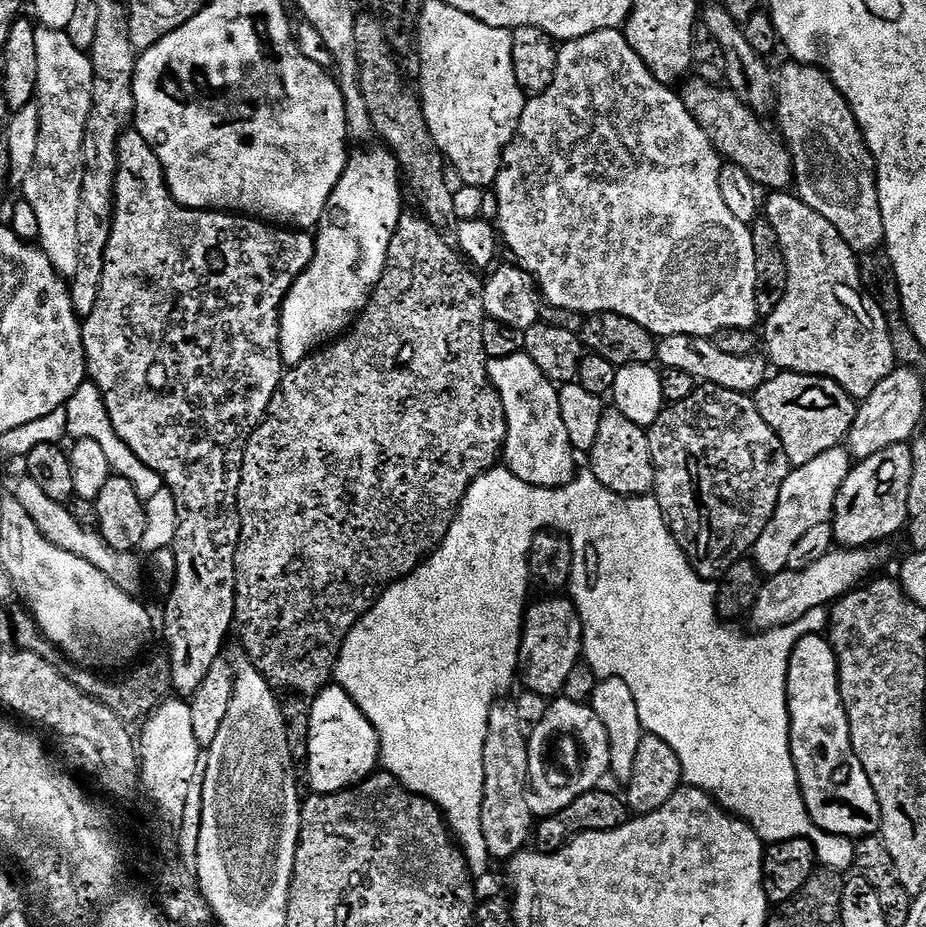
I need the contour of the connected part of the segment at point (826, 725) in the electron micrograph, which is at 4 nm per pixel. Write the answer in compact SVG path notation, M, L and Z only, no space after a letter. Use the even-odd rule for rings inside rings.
M823 635L807 636L802 638L794 646L794 650L790 654L790 666L788 667L788 717L790 718L790 730L792 731L792 761L796 767L798 774L798 782L800 783L800 792L804 796L804 804L808 808L810 818L824 832L829 832L832 836L847 836L849 838L857 838L856 836L876 836L880 831L880 807L878 806L878 798L874 794L874 786L870 786L870 778L866 774L866 770L862 766L862 762L858 762L858 758L854 754L854 746L852 745L852 735L850 734L850 726L848 725L848 715L844 709L842 702L842 694L840 693L840 667L836 665L836 655L831 644Z

